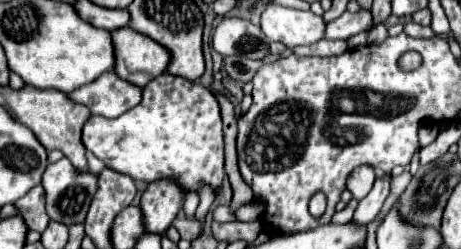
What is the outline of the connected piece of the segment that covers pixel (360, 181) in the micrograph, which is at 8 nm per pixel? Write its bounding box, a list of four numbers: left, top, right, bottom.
[346,166,374,200]

